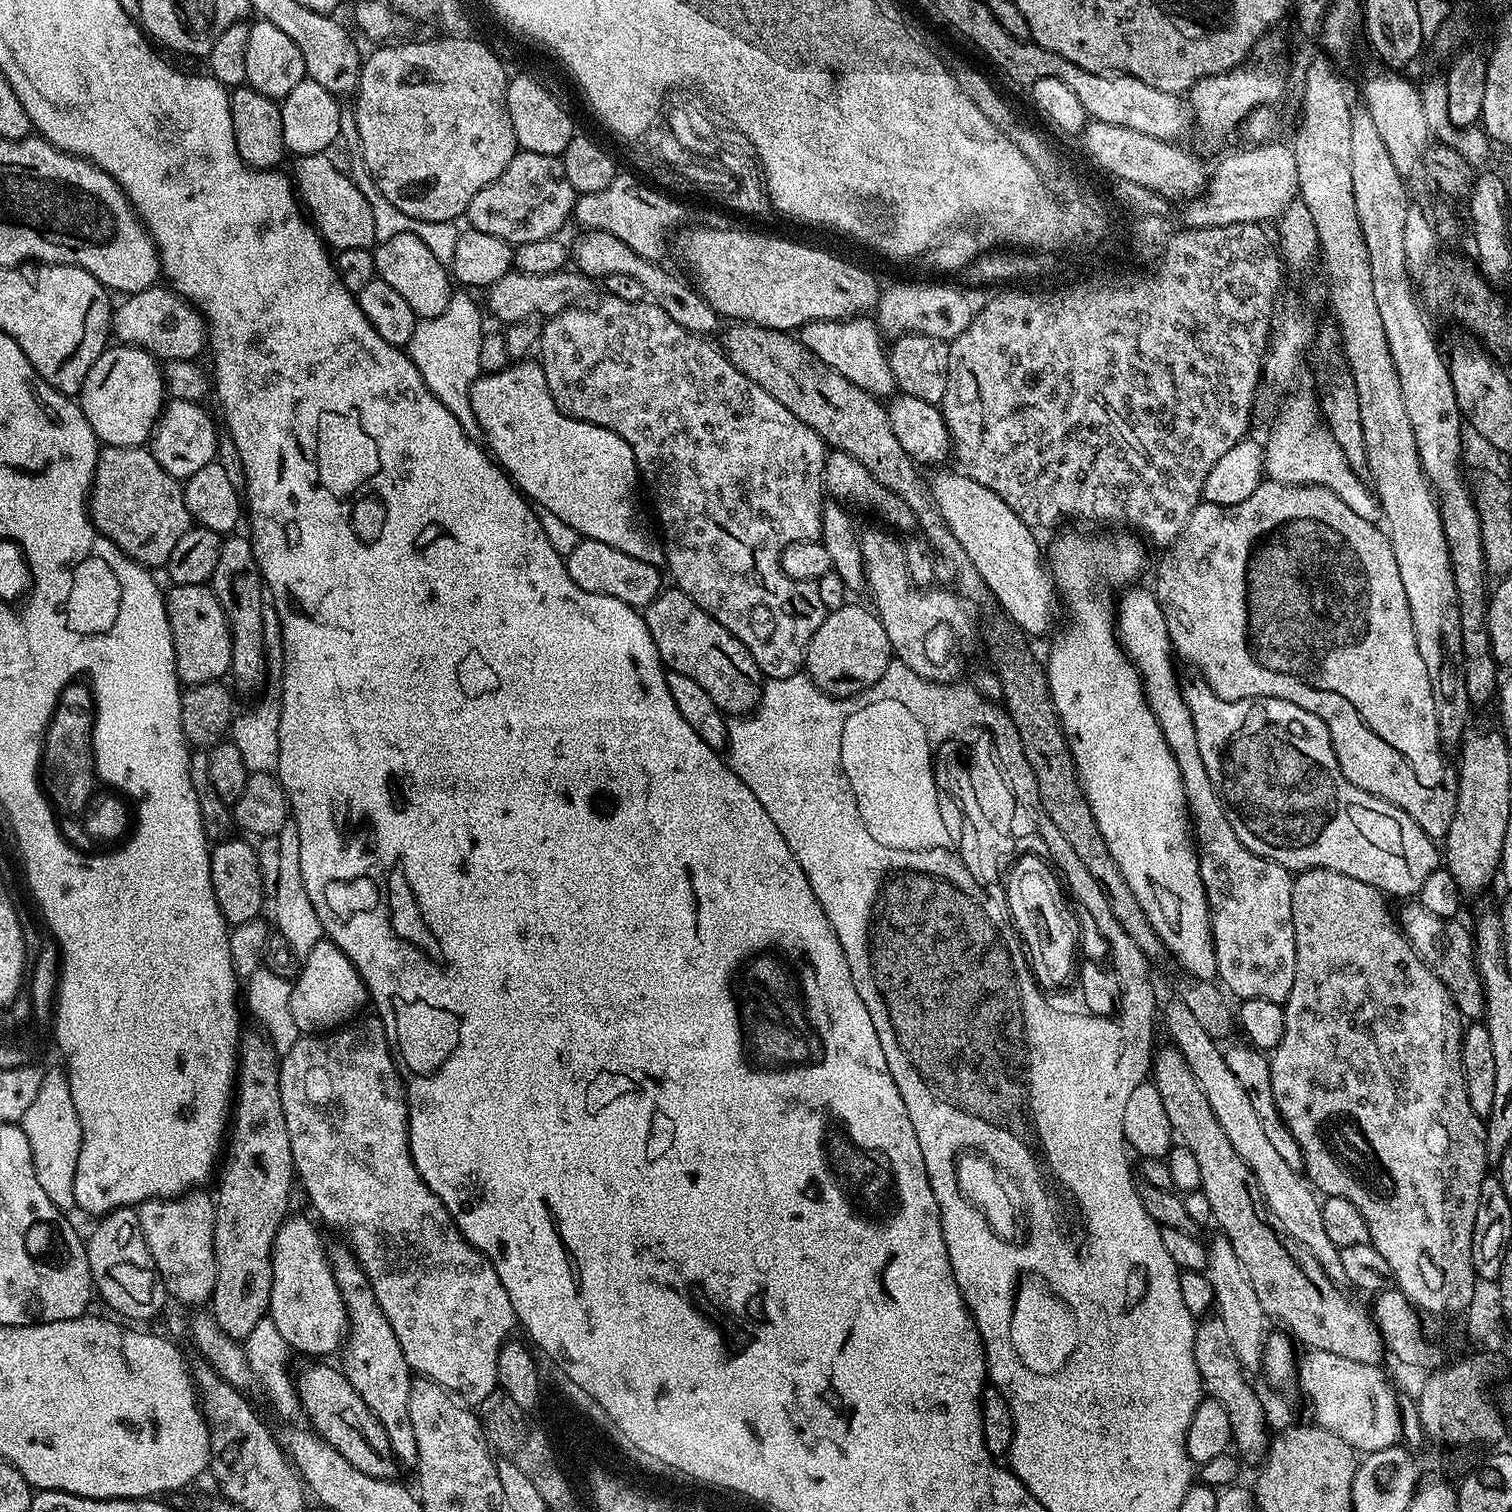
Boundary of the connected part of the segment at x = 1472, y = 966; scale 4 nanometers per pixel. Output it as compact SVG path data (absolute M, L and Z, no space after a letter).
M1408 902L1401 912L1398 912L1398 923L1410 946L1418 954L1418 958L1435 974L1450 990L1450 998L1458 1006L1461 1017L1468 1022L1480 1022L1484 1019L1486 998L1482 990L1482 978L1476 965L1476 942L1471 931L1468 932L1459 923L1459 919L1438 918L1438 914L1430 914L1426 906L1418 902Z

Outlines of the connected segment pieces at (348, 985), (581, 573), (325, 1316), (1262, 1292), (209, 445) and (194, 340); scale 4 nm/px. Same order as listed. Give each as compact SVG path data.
M323 938L303 957L300 975L292 981L290 994L290 1011L294 1013L294 1023L301 1034L324 1034L329 1030L339 1029L353 1019L352 1011L369 1003L368 987L358 974L354 962L346 958L344 951L334 941Z
M581 539L577 548L566 557L566 563L570 578L578 586L582 586L582 590L613 596L637 610L647 608L649 602L662 591L661 569L657 565L630 558L630 554L622 554L622 550L606 546L606 542Z
M289 1215L276 1231L272 1247L272 1289L268 1316L278 1326L278 1334L288 1343L289 1349L305 1352L308 1358L328 1358L331 1352L339 1353L348 1335L348 1312L332 1273L332 1263L324 1248L320 1232L304 1216Z
M1167 1046L1155 1053L1152 1058L1151 1083L1155 1084L1158 1095L1162 1097L1162 1106L1166 1109L1166 1118L1170 1118L1173 1137L1186 1146L1186 1150L1194 1153L1198 1162L1198 1171L1202 1174L1200 1191L1206 1194L1210 1202L1212 1219L1215 1227L1234 1246L1234 1254L1246 1266L1246 1274L1250 1274L1250 1286L1254 1286L1258 1294L1258 1302L1262 1302L1262 1310L1268 1315L1269 1321L1276 1320L1285 1333L1291 1334L1295 1341L1300 1340L1305 1349L1326 1350L1326 1354L1338 1354L1338 1358L1350 1358L1350 1362L1366 1362L1379 1365L1380 1359L1386 1356L1386 1347L1382 1334L1378 1330L1376 1321L1369 1309L1364 1308L1356 1300L1351 1300L1343 1291L1341 1285L1336 1284L1324 1273L1322 1266L1304 1247L1297 1244L1291 1236L1278 1230L1264 1199L1260 1197L1260 1187L1246 1162L1238 1158L1234 1146L1230 1146L1230 1138L1226 1138L1226 1130L1218 1126L1218 1118L1214 1118L1214 1110L1210 1110L1210 1102L1206 1102L1206 1094L1202 1094L1202 1086L1194 1078L1190 1066L1186 1066L1186 1058L1174 1046Z
M169 399L165 403L160 419L156 421L150 437L150 451L152 456L178 481L185 481L188 477L198 474L202 466L213 463L216 459L216 441L218 428L216 424L203 412L201 405L194 401Z
M153 286L123 297L112 313L111 335L121 344L141 348L161 362L170 360L195 361L208 344L208 325L198 309L193 308L171 287Z

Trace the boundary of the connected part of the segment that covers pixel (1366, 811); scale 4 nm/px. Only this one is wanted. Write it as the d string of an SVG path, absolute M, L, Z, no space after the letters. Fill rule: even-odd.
M1202 678L1195 679L1189 684L1187 681L1183 685L1183 689L1184 697L1194 718L1194 731L1198 734L1198 750L1202 750L1202 763L1206 765L1206 774L1210 774L1210 782L1216 784L1220 801L1223 802L1226 810L1226 818L1230 818L1230 826L1234 826L1234 834L1238 834L1238 842L1242 842L1242 846L1246 846L1254 854L1281 864L1283 868L1289 870L1325 868L1342 874L1350 874L1350 878L1358 878L1358 882L1366 882L1370 886L1374 886L1388 898L1393 898L1392 896L1412 898L1419 894L1422 890L1422 882L1426 882L1426 878L1430 878L1430 874L1434 874L1434 870L1441 867L1442 852L1437 841L1429 838L1422 830L1422 826L1418 826L1418 822L1414 822L1414 818L1410 818L1410 814L1406 814L1398 806L1354 786L1344 777L1342 766L1338 766L1338 758L1334 754L1330 730L1326 726L1326 722L1322 722L1322 718L1302 710L1302 706L1294 706L1294 702L1286 702L1269 696L1251 700L1223 700L1216 696L1214 690Z

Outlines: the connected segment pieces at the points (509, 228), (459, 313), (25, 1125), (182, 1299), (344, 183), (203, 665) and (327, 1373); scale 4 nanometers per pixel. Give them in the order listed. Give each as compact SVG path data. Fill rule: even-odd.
M520 150L490 186L482 186L482 190L470 198L466 220L471 227L482 230L482 234L494 234L494 238L502 238L507 244L517 246L555 237L559 228L573 215L577 199L578 193L570 186L570 178L566 178L563 159Z
M464 290L453 291L444 313L436 318L420 320L406 345L406 351L438 402L442 402L442 406L446 406L446 410L450 410L460 425L472 434L477 431L477 426L468 392L472 389L472 381L481 375L478 352L482 329L480 330L480 312L467 295L471 296Z
M57 1066L44 1072L38 1098L34 1098L34 1102L18 1123L30 1142L38 1186L42 1186L46 1198L50 1198L54 1206L61 1210L75 1209L74 1174L78 1170L78 1154L82 1150L82 1122L78 1118L78 1110L74 1110L68 1074L63 1067Z
M193 1190L171 1200L146 1200L135 1209L146 1246L164 1279L167 1295L180 1304L204 1306L211 1301L216 1285L214 1222L216 1206L204 1190Z
M327 153L297 157L292 173L296 192L313 224L324 242L335 251L346 249L369 249L376 241L373 210L366 196L358 190L351 177L340 172Z
M178 584L169 589L164 605L174 638L176 674L181 685L223 681L232 671L232 639L228 619L218 598L211 587L203 584Z
M312 1362L309 1368L304 1368L294 1376L296 1396L300 1399L302 1416L309 1420L311 1431L315 1432L325 1444L328 1444L354 1470L362 1470L362 1474L370 1474L370 1478L396 1480L398 1461L390 1450L390 1440L386 1438L386 1430L374 1418L370 1406L362 1402L362 1398L350 1386L339 1367L331 1368L328 1362Z

